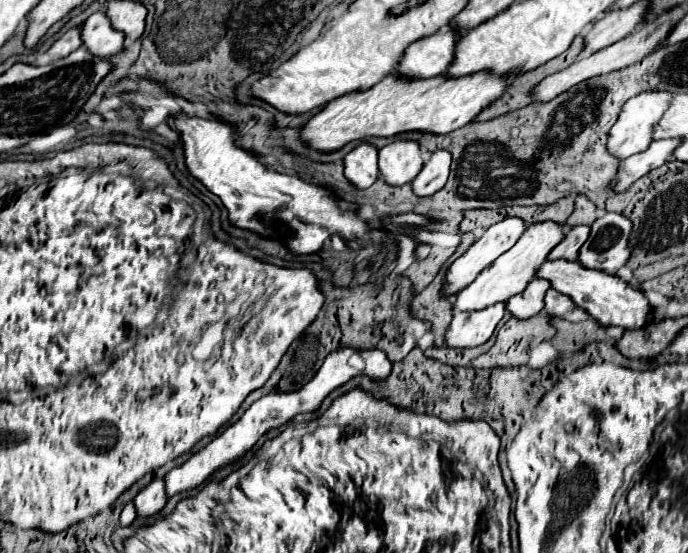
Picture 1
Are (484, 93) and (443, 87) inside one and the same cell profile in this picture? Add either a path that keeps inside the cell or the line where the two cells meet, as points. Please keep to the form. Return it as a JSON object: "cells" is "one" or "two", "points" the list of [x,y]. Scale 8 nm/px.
{"cells":"one","points":[[461,93]]}

